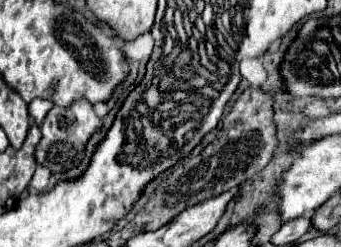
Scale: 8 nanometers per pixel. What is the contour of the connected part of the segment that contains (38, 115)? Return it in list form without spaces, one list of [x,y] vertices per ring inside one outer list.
[[[34,100],[34,102],[30,102],[30,106],[28,106],[28,112],[30,112],[30,116],[32,116],[32,120],[40,126],[40,122],[44,120],[44,116],[46,116],[46,112],[50,110],[52,106],[50,106],[50,102],[42,102],[42,100]]]

